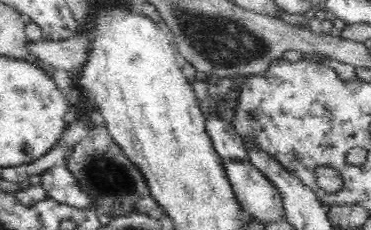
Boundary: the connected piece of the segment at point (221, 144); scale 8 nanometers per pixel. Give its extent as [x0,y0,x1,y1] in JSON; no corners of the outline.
[205,114,247,159]

